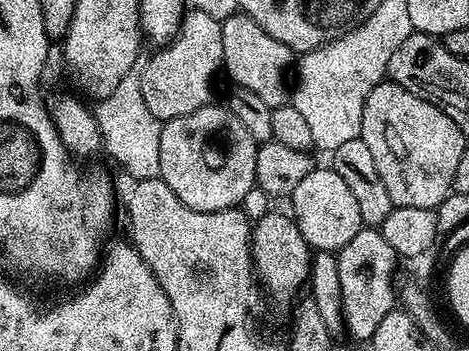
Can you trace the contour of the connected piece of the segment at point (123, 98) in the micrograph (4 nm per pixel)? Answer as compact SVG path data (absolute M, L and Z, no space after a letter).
M130 74L115 86L115 94L107 94L105 100L96 101L93 116L101 131L101 143L104 151L134 181L156 180L161 175L159 170L159 138L162 121L147 110L147 102L143 102L140 75Z

